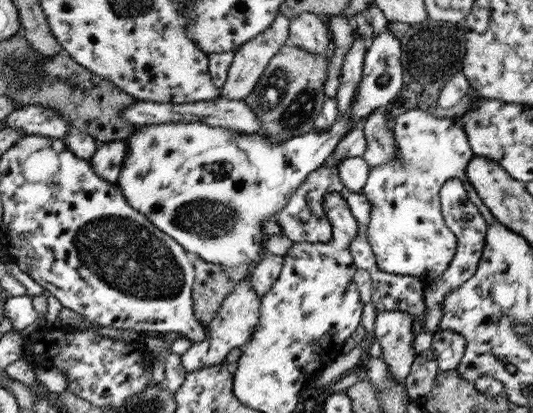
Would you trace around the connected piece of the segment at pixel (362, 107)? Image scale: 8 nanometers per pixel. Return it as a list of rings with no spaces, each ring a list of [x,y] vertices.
[[[386,29],[377,35],[366,50],[362,79],[355,95],[353,107],[338,113],[335,125],[327,131],[316,129],[291,140],[271,140],[257,134],[241,134],[225,128],[207,126],[203,122],[165,122],[165,124],[141,125],[126,139],[128,154],[123,162],[116,185],[126,201],[137,212],[143,213],[167,236],[174,238],[187,252],[197,254],[206,262],[225,266],[240,266],[259,262],[265,254],[263,220],[275,216],[286,208],[292,194],[311,176],[323,167],[327,156],[338,148],[357,124],[364,122],[373,112],[385,108],[399,95],[403,88],[402,44],[400,39]]]

